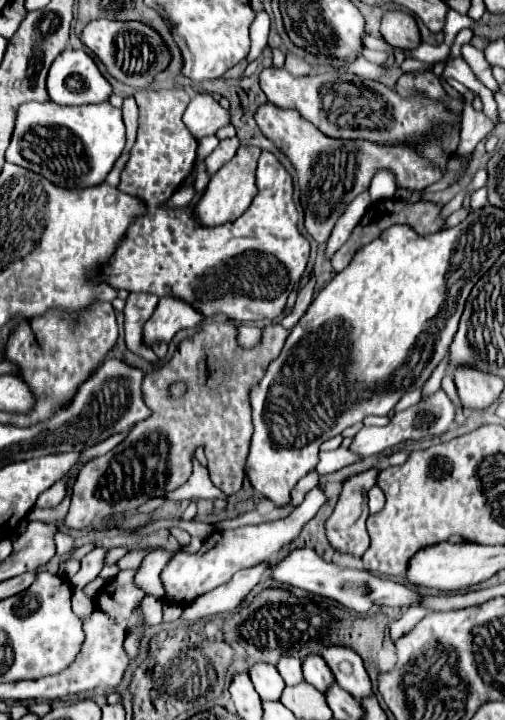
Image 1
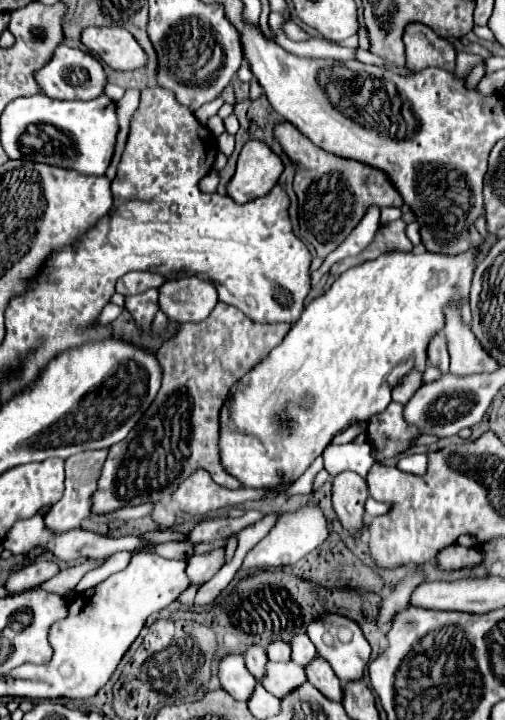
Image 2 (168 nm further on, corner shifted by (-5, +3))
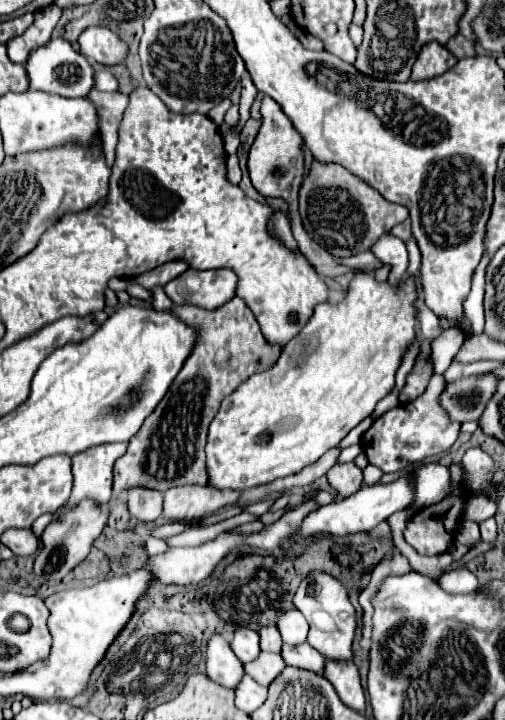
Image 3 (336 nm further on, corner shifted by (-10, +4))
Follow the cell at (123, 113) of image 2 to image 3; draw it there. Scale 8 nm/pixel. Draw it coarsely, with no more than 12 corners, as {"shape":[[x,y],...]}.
{"shape":[[92,91],[100,109],[106,165],[114,165],[118,129],[130,97]]}

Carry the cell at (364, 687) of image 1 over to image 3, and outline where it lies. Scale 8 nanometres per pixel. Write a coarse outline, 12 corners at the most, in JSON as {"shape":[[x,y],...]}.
{"shape":[[326,573],[298,587],[294,605],[308,643],[332,661],[352,661],[358,629],[346,587]]}

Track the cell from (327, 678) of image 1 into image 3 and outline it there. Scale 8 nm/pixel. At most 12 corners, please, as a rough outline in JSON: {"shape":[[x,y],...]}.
{"shape":[[298,609],[286,611],[278,629],[286,645],[308,639],[308,623]]}

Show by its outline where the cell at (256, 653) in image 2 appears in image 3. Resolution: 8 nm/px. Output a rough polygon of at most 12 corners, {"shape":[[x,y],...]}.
{"shape":[[238,629],[230,645],[242,663],[260,655],[260,635]]}

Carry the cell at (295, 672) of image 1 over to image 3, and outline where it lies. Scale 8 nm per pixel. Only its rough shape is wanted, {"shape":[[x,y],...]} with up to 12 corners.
{"shape":[[276,627],[260,631],[262,651],[280,653],[282,637]]}

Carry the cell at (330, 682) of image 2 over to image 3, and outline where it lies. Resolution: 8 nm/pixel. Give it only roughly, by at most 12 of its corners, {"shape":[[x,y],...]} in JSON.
{"shape":[[308,643],[284,645],[282,657],[292,667],[324,675],[326,659]]}

